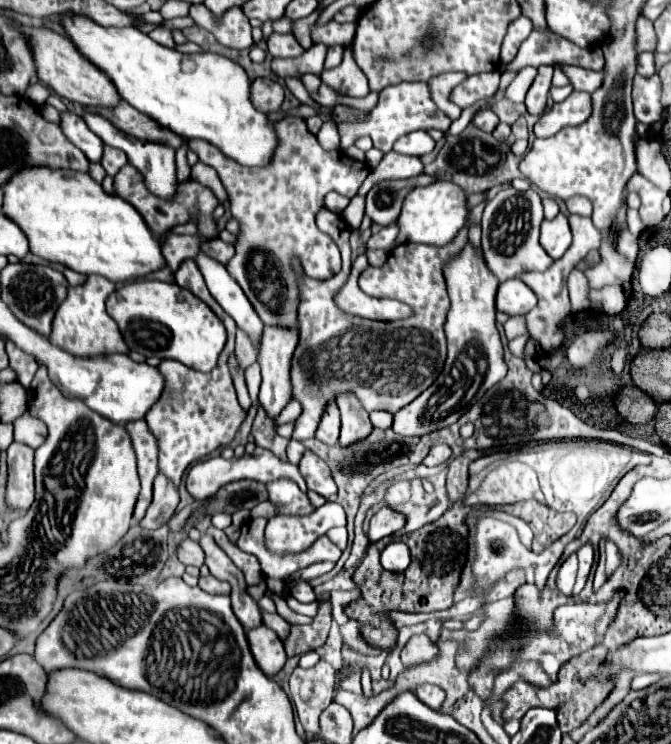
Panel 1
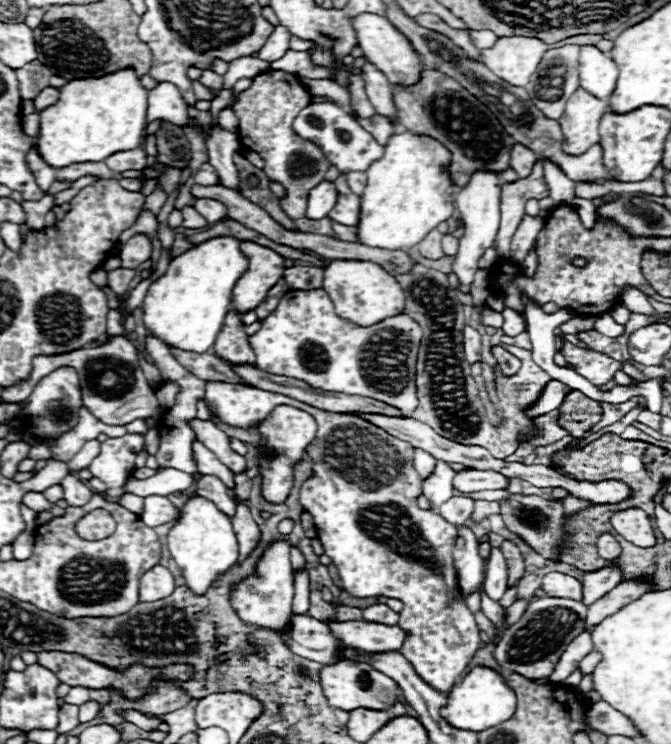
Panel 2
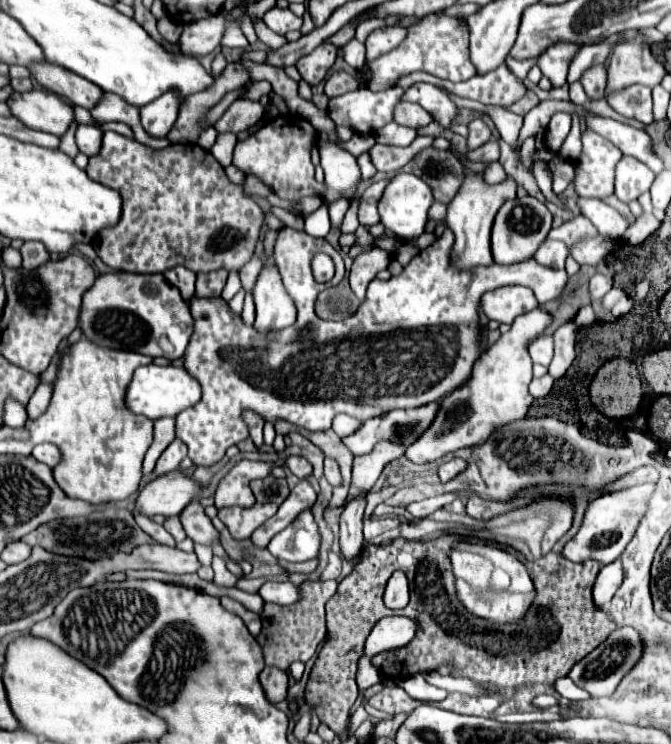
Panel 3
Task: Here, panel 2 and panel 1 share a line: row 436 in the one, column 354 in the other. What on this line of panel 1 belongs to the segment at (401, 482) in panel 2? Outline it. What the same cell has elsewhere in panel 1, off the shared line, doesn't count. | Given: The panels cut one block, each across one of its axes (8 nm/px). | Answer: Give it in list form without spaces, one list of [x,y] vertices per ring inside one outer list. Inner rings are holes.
[[[322,208],[320,212],[318,212],[318,216],[316,216],[316,222],[318,222],[318,228],[324,232],[324,234],[328,234],[332,240],[334,240],[334,244],[340,248],[340,252],[342,252],[342,270],[336,274],[336,276],[332,276],[325,281],[320,280],[312,280],[312,278],[308,278],[308,276],[304,276],[304,272],[302,272],[302,268],[300,268],[300,262],[294,258],[292,260],[292,268],[294,268],[294,272],[298,274],[298,292],[300,292],[300,304],[298,304],[298,326],[300,326],[300,342],[298,342],[298,346],[296,346],[296,350],[294,350],[294,354],[292,354],[292,364],[290,364],[290,382],[292,382],[292,400],[298,400],[300,404],[302,404],[302,414],[294,420],[294,434],[292,434],[292,438],[294,440],[308,440],[308,438],[314,438],[314,434],[316,434],[316,428],[318,428],[318,424],[320,424],[320,418],[322,418],[322,412],[324,412],[324,408],[330,404],[330,402],[336,402],[338,400],[338,396],[342,396],[342,394],[354,394],[358,400],[360,400],[360,404],[362,404],[362,408],[366,410],[366,412],[372,412],[372,410],[386,410],[386,412],[398,412],[400,408],[404,408],[406,404],[410,404],[414,398],[418,398],[436,378],[438,378],[438,374],[442,372],[442,366],[444,366],[444,360],[446,360],[446,336],[444,336],[444,322],[446,322],[446,314],[448,314],[448,304],[450,304],[450,300],[448,300],[448,294],[446,294],[446,282],[444,282],[444,274],[442,274],[442,266],[444,266],[444,262],[448,262],[452,256],[456,256],[456,250],[458,248],[464,248],[464,244],[468,242],[468,228],[463,227],[458,234],[456,234],[456,238],[450,242],[450,244],[446,244],[446,246],[430,246],[430,244],[400,244],[400,246],[396,246],[392,252],[390,252],[390,258],[384,262],[384,266],[380,266],[380,268],[368,268],[366,272],[362,272],[362,276],[359,277],[358,284],[361,290],[364,290],[368,296],[390,296],[390,298],[396,298],[396,300],[400,300],[400,302],[406,302],[412,310],[414,310],[414,316],[412,318],[406,318],[406,320],[398,320],[398,322],[370,322],[370,320],[364,320],[364,318],[354,318],[354,316],[346,314],[334,302],[334,295],[344,286],[349,274],[350,274],[350,244],[348,244],[348,238],[350,238],[351,228],[344,222],[343,218],[339,214],[334,214],[334,212],[330,212],[330,210],[326,210],[326,208]]]

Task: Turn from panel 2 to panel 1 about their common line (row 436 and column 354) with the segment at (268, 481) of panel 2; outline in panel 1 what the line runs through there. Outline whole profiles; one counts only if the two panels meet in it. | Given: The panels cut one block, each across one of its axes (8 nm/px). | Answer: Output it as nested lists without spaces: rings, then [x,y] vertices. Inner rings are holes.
[[[360,254],[352,264],[352,272],[350,272],[346,286],[336,296],[338,306],[348,314],[370,318],[370,320],[390,322],[390,320],[408,318],[412,314],[412,310],[408,310],[404,302],[390,300],[390,298],[372,298],[360,290],[358,276],[364,272],[364,266],[370,266],[368,256]]]

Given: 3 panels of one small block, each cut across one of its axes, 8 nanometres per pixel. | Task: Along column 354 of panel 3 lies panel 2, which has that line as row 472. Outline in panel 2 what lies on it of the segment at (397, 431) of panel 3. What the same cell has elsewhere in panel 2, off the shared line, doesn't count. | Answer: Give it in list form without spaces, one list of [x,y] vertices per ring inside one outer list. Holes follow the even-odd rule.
[[[438,462],[432,476],[428,476],[422,484],[422,494],[430,500],[430,510],[438,512],[440,504],[444,504],[446,500],[450,500],[454,496],[454,486],[452,486],[452,478],[454,478],[454,470],[446,464],[446,462]]]

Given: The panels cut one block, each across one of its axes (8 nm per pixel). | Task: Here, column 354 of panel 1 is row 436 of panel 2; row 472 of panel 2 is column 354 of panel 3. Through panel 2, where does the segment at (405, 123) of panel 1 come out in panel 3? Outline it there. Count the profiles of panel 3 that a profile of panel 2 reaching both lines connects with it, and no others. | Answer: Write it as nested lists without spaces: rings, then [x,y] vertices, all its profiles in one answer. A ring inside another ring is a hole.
[[[368,88],[348,92],[328,102],[328,116],[336,126],[346,126],[356,134],[374,134],[392,120],[392,108],[400,102],[402,88],[372,92]]]

